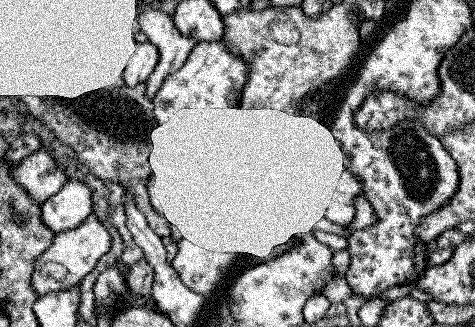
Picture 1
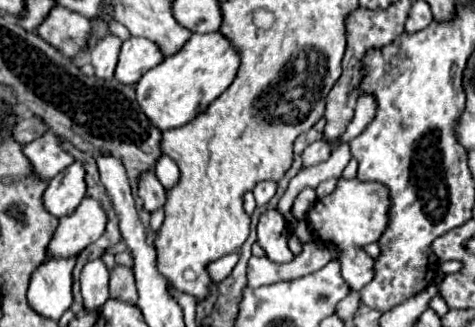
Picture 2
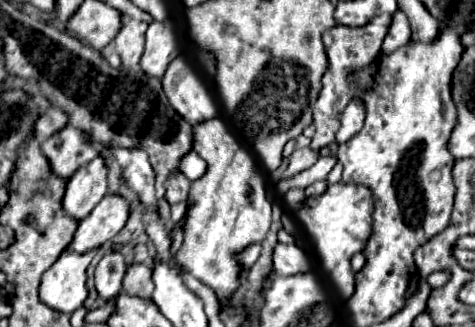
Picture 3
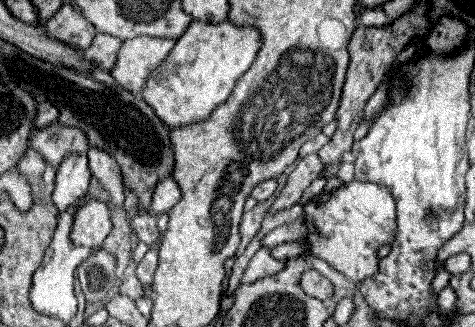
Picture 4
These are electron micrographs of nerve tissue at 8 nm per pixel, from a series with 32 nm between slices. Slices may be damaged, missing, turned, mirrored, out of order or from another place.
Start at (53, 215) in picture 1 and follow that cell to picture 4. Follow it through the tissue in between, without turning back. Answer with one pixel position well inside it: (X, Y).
(72, 179)

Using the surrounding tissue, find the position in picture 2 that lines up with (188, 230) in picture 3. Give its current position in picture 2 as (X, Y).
(165, 244)

